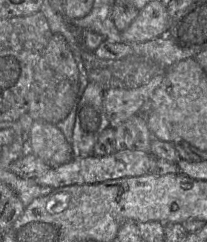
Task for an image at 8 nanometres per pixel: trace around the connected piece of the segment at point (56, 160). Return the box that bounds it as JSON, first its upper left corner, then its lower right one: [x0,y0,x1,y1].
[27,120,74,167]

